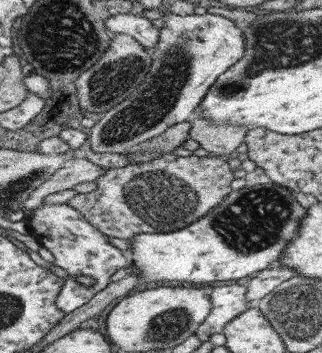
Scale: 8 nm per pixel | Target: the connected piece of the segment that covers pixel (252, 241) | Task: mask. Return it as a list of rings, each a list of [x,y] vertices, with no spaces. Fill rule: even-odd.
[[[268,181],[230,191],[213,209],[203,217],[182,229],[170,233],[145,233],[135,235],[126,243],[128,260],[132,261],[133,270],[143,283],[151,281],[185,281],[189,283],[213,283],[239,279],[261,271],[269,264],[275,265],[282,249],[297,235],[298,223],[304,217],[305,209],[289,194],[289,189]]]

